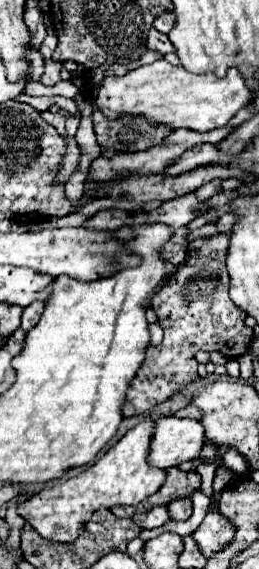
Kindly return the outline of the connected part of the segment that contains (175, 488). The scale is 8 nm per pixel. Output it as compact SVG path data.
M178 467L168 469L166 483L148 497L152 505L168 505L170 501L178 497L188 497L194 493L194 489L200 487L200 475L196 471L182 471Z

